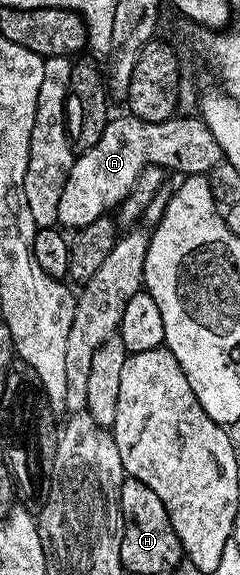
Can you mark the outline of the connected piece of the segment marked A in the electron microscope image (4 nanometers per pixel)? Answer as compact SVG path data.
M134 116L126 117L112 117L105 132L101 132L101 140L97 140L93 148L82 151L71 165L65 188L61 188L61 204L57 204L57 223L60 227L71 226L72 231L77 231L85 224L93 224L93 220L110 215L129 196L134 185L140 182L143 170L147 167L162 167L167 172L209 172L224 161L223 149L213 138L213 132L209 132L209 128L203 123L202 117L176 116L164 122L146 122Z

